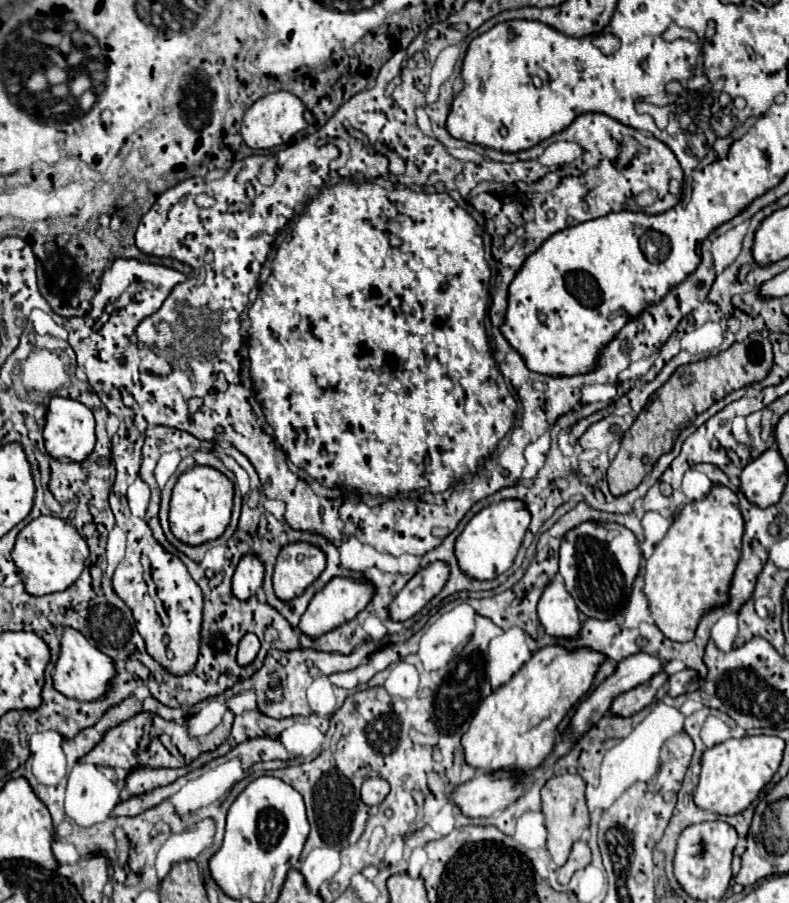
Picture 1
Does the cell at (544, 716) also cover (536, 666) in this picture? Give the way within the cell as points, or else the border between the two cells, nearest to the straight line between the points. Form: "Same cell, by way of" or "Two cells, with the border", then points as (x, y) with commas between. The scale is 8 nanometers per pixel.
Same cell, by way of (545, 691)

